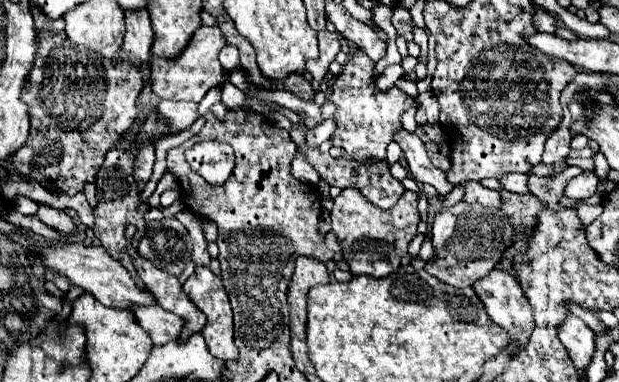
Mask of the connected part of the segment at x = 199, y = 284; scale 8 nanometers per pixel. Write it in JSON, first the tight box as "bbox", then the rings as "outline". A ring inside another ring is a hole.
{"bbox":[183,266,239,362],"outline":[[[197,266],[195,268],[195,274],[183,284],[183,292],[191,298],[191,302],[207,316],[207,324],[203,328],[203,338],[205,338],[205,344],[209,348],[209,352],[223,360],[223,362],[231,362],[231,360],[237,360],[239,358],[239,350],[233,342],[233,312],[231,312],[231,306],[229,306],[229,298],[227,298],[227,292],[223,288],[223,282],[221,278],[217,278],[209,268],[203,268],[203,266]]]}

